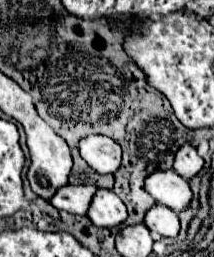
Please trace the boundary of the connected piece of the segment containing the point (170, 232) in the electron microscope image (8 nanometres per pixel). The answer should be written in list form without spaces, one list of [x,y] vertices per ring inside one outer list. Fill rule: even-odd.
[[[154,204],[146,212],[144,224],[150,228],[150,232],[154,232],[158,236],[164,236],[164,238],[176,238],[178,232],[180,232],[178,216],[170,208],[166,208],[162,204]]]

